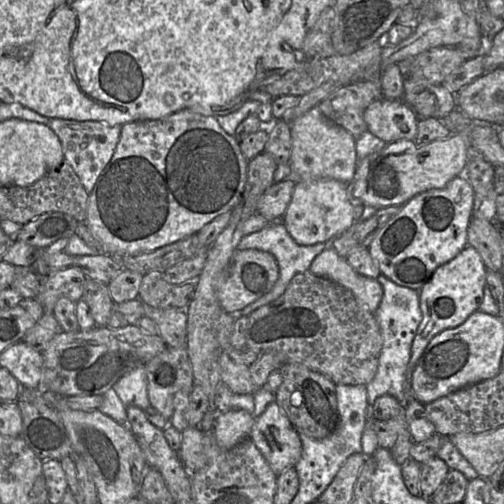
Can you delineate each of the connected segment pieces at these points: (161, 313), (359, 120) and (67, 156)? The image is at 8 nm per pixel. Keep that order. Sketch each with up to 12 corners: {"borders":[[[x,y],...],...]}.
{"borders":[[[144,304],[168,347],[187,348],[187,310]],[[380,81],[356,82],[317,106],[355,139],[368,131],[365,109],[384,98]],[[50,118],[64,160],[90,193],[122,125]]]}

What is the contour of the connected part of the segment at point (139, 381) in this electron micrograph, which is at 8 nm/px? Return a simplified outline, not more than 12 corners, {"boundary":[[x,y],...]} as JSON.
{"boundary":[[145,367],[121,377],[112,388],[126,407],[151,406]]}

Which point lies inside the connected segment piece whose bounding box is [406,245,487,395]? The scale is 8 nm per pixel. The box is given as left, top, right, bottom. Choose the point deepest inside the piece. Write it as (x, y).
(455, 290)

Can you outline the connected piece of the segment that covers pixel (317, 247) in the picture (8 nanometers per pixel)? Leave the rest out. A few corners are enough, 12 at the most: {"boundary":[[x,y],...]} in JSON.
{"boundary":[[282,222],[243,236],[237,249],[272,254],[279,276],[268,293],[238,315],[249,316],[308,271],[326,243],[299,245]]}

